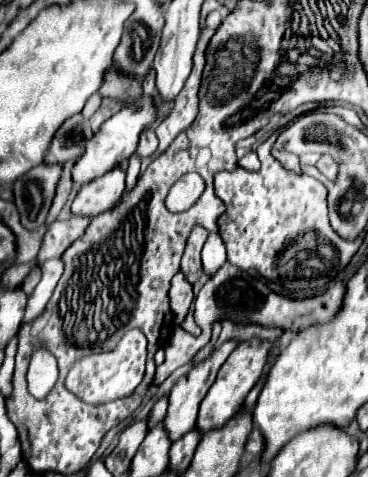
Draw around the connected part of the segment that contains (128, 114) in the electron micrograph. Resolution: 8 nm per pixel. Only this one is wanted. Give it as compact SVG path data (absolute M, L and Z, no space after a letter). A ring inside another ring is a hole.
M141 97L137 103L131 103L131 105L125 105L119 113L115 113L111 119L107 119L99 133L93 135L93 139L87 141L87 149L85 153L79 157L79 161L73 165L73 171L71 171L71 177L73 177L73 185L75 187L81 187L85 183L89 183L91 179L97 179L101 175L105 175L107 171L115 169L121 161L129 159L135 149L137 149L137 143L139 143L139 133L151 125L155 119L155 105L147 99L147 97Z

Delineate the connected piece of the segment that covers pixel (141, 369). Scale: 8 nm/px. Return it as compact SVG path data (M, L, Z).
M131 329L123 335L119 345L111 351L89 355L81 361L77 361L65 381L65 387L75 393L85 403L109 403L119 397L127 397L135 391L135 387L143 381L145 373L145 357L147 357L147 339L139 329Z

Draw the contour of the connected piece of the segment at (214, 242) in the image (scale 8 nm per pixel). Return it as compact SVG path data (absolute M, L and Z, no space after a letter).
M211 233L207 237L207 243L205 243L203 253L201 253L201 259L203 259L203 271L209 277L213 277L227 263L225 243L223 243L223 239L217 233Z

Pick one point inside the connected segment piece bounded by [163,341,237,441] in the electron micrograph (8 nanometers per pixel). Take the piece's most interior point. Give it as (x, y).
(184, 400)

